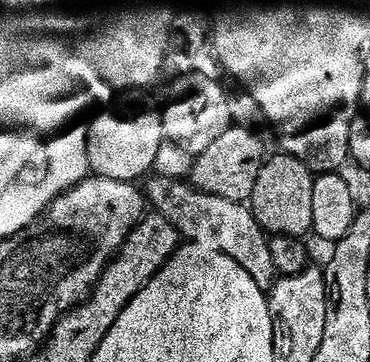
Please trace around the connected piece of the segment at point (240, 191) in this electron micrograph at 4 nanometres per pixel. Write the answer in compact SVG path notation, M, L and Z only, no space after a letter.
M228 128L226 134L210 146L210 150L192 160L190 184L193 188L207 196L226 198L230 202L242 204L251 201L254 182L258 182L258 174L266 159L266 153L254 136L255 133L249 128Z

